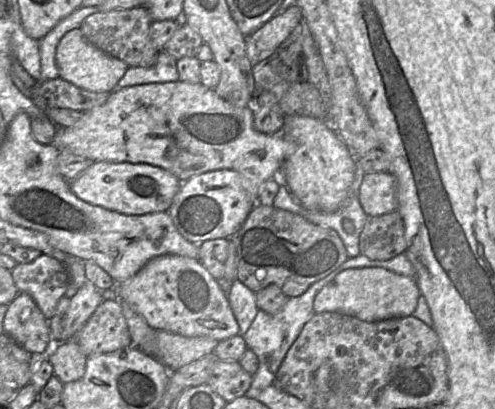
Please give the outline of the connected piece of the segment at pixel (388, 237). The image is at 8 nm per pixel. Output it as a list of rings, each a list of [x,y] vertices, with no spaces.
[[[398,211],[368,216],[359,238],[360,254],[370,260],[390,260],[405,253],[405,226]]]

